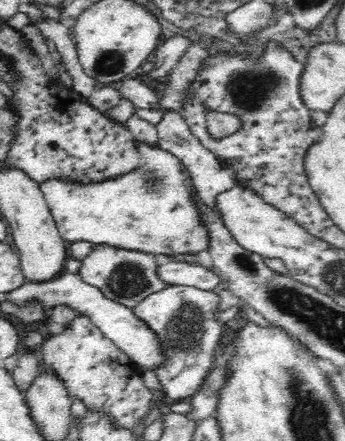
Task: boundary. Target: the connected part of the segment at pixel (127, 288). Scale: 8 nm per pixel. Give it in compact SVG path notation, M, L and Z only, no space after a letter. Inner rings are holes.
M96 244L90 250L90 254L81 260L79 273L86 283L100 287L104 296L134 308L146 296L165 287L165 282L158 273L160 266L156 255L108 244Z

